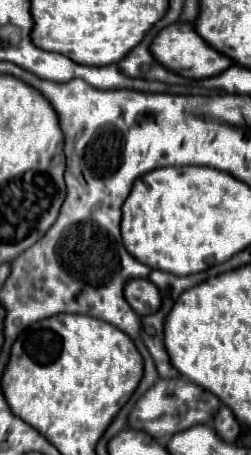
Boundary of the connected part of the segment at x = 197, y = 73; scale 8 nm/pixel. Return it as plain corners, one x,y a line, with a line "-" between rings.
176,22
172,26
166,26
152,42
152,54
156,54
156,58
160,58
164,66
168,66
168,70
192,80
216,76
224,72
228,66
232,66
232,60
228,56
214,50
208,42
202,40
202,36
196,32
196,26
192,22

